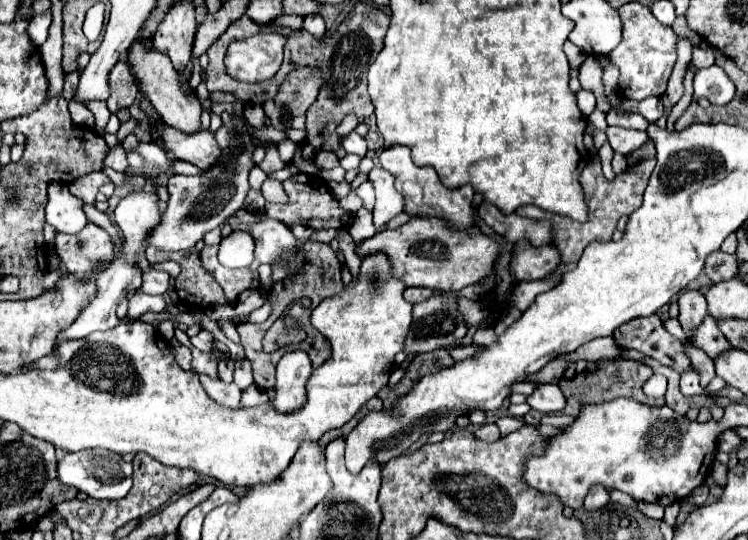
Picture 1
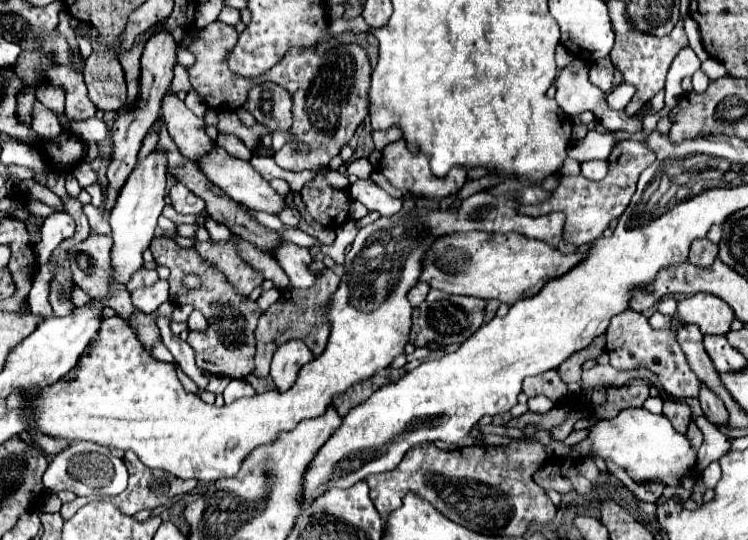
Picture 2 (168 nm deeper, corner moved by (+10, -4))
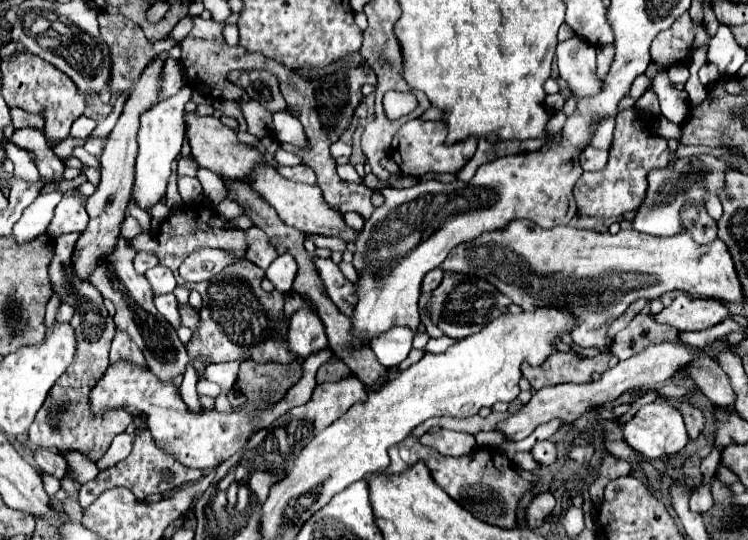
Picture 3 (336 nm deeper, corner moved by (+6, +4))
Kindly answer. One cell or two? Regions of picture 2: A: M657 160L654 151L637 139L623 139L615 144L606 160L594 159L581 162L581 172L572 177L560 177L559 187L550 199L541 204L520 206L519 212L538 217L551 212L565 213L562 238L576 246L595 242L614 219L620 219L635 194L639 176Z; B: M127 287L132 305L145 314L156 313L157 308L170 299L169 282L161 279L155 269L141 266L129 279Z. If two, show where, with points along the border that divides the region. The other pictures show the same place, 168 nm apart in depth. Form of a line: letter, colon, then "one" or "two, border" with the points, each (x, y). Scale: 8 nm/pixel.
A: two, border (606, 159), (608, 168), (603, 178), (590, 180), (580, 174)
B: two, border (159, 277), (151, 284), (135, 288), (131, 292)

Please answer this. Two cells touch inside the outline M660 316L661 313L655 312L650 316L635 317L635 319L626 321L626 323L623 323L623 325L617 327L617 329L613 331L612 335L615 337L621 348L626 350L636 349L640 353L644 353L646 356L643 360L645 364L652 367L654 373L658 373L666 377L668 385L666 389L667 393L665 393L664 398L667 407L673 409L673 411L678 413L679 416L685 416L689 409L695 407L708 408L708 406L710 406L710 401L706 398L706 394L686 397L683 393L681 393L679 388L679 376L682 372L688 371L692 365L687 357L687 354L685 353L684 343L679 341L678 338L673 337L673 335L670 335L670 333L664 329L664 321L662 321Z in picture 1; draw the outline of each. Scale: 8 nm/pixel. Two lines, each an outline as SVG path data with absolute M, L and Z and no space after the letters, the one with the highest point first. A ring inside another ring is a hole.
M655 312L650 316L635 317L617 327L612 335L621 348L636 349L646 358L656 359L680 374L686 372L692 365L684 343L664 329L660 316L661 313Z
M645 358L643 360L646 365L652 367L654 373L661 374L666 377L668 382L667 385L667 393L665 393L665 402L667 407L670 407L678 413L679 416L685 416L687 411L692 408L700 408L700 407L707 407L710 406L710 401L706 398L706 394L696 395L696 396L688 396L686 397L681 393L679 388L680 383L680 373L674 371L674 369L667 368L666 365L660 364L659 361L652 358Z

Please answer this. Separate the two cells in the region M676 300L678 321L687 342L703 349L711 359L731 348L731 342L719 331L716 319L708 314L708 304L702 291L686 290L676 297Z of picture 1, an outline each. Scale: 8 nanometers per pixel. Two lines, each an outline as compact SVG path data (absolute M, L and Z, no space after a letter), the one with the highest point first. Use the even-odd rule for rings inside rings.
M689 289L676 297L676 300L679 310L678 321L687 337L687 342L690 342L691 333L708 314L705 294L700 290Z
M707 314L698 328L691 333L690 342L695 347L703 349L711 359L717 358L721 352L726 352L732 346L719 331L716 319L711 317L711 314Z

